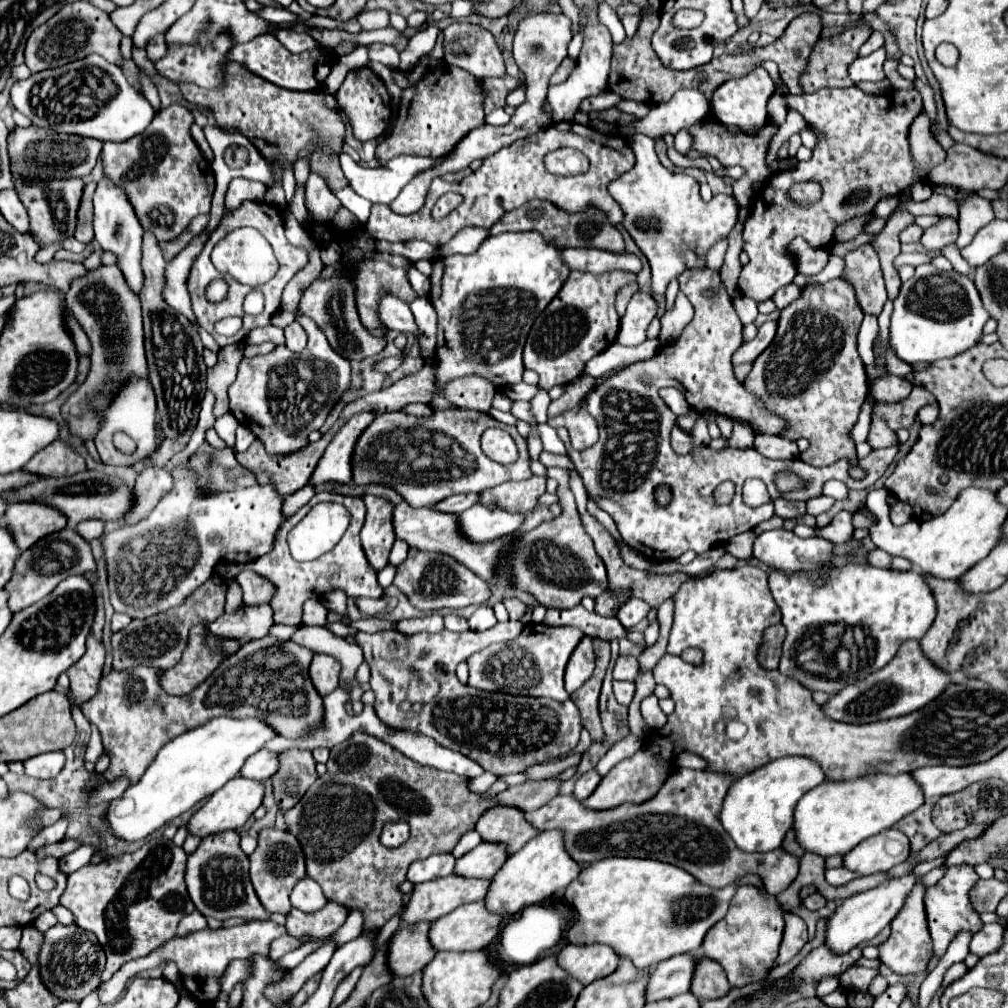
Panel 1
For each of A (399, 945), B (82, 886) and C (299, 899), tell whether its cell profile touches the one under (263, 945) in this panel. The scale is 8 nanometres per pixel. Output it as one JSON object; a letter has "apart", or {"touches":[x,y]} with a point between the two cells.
{"A":"apart","B":{"touches":[138,958]},"C":"apart"}

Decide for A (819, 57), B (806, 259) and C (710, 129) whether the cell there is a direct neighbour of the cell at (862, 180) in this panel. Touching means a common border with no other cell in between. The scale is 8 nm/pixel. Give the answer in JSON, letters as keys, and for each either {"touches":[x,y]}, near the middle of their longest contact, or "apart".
{"A":{"touches":[828,86]},"B":{"touches":[807,244]},"C":{"touches":[765,179]}}

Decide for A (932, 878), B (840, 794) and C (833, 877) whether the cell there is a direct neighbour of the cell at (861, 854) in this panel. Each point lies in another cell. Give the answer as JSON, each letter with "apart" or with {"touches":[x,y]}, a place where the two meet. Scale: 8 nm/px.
{"A":"apart","B":{"touches":[867,839]},"C":{"touches":[850,870]}}

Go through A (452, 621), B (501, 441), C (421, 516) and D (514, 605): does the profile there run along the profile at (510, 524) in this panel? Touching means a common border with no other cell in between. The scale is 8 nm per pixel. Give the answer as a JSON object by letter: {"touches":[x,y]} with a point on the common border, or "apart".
{"A":"apart","B":"apart","C":{"touches":[472,541]},"D":"apart"}

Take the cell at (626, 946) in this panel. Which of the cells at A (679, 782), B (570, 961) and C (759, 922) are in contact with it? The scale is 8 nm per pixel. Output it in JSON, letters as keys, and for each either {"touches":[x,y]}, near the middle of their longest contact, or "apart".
{"A":{"touches":[666,863]},"B":{"touches":[598,943]},"C":{"touches":[718,920]}}

